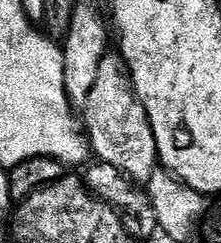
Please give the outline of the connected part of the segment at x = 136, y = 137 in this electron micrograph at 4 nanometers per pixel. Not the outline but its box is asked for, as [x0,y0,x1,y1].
[84,53,160,184]

